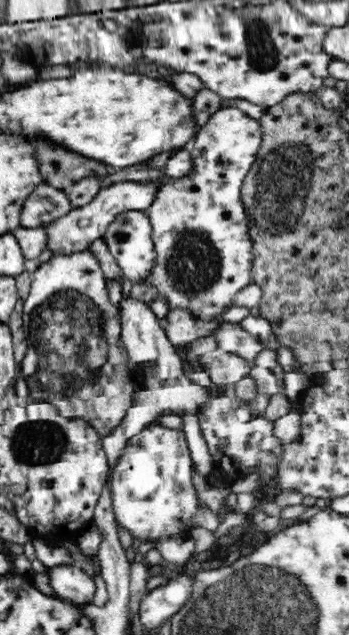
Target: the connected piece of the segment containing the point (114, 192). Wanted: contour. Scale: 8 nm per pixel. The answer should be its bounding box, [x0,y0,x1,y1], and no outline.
[46,180,160,255]

